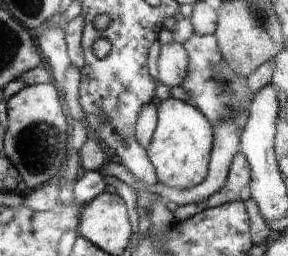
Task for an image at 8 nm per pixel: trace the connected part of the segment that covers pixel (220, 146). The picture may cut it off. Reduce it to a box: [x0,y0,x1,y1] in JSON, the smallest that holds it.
[161,117,242,205]

